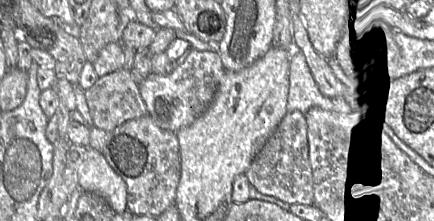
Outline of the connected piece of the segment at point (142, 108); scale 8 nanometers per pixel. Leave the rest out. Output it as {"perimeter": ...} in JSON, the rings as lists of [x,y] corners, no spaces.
{"perimeter":[[[120,69],[99,77],[93,86],[84,91],[84,95],[93,125],[106,132],[129,120],[147,115],[147,107],[141,97],[139,84],[133,80],[130,69]]]}

